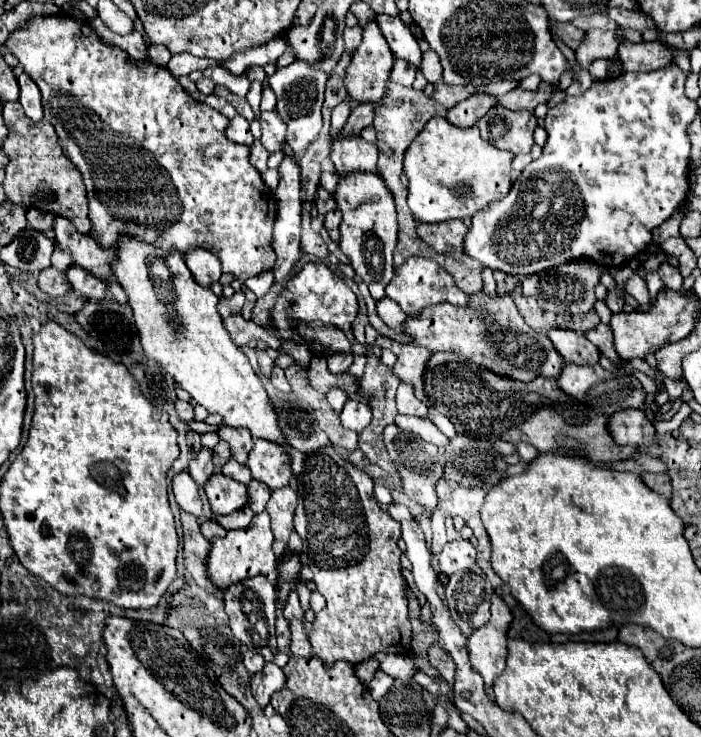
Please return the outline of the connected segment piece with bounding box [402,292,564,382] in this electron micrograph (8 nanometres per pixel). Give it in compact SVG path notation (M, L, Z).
M478 292L470 296L466 306L450 306L440 302L418 312L418 316L408 316L402 332L412 338L412 344L428 348L430 352L458 352L462 358L498 374L504 378L530 382L536 376L556 378L564 360L558 358L550 340L534 332L520 316L518 308L514 316L506 316L508 308L516 308L510 294L488 296Z

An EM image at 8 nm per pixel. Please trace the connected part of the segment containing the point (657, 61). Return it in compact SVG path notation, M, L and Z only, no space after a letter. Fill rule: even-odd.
M638 42L638 44L620 44L618 58L626 70L632 72L650 72L674 64L674 52L670 60L670 48L662 42Z

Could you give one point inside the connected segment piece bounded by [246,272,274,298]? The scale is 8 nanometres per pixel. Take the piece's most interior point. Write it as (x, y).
(259, 285)

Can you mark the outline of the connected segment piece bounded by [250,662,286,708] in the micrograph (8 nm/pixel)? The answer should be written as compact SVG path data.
M266 662L262 672L254 674L250 680L250 690L252 690L254 700L264 708L270 702L270 696L282 688L284 680L286 678L282 676L282 670L276 664Z

